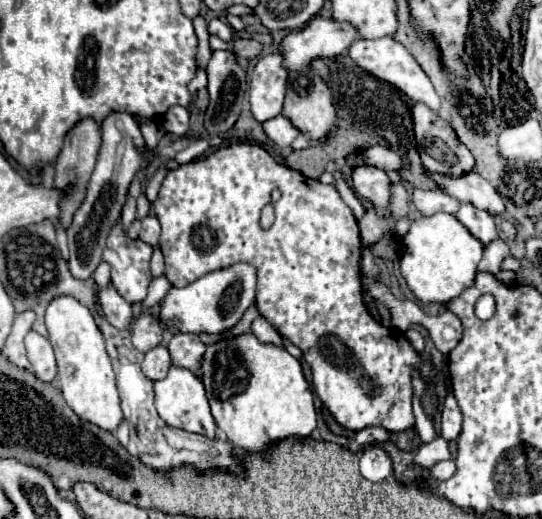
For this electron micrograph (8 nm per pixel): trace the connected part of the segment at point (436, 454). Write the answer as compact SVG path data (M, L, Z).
M438 436L436 440L420 446L414 462L420 464L420 466L424 466L424 468L432 468L436 462L450 460L450 458L454 458L454 456L448 450L448 440L444 440L444 438Z

